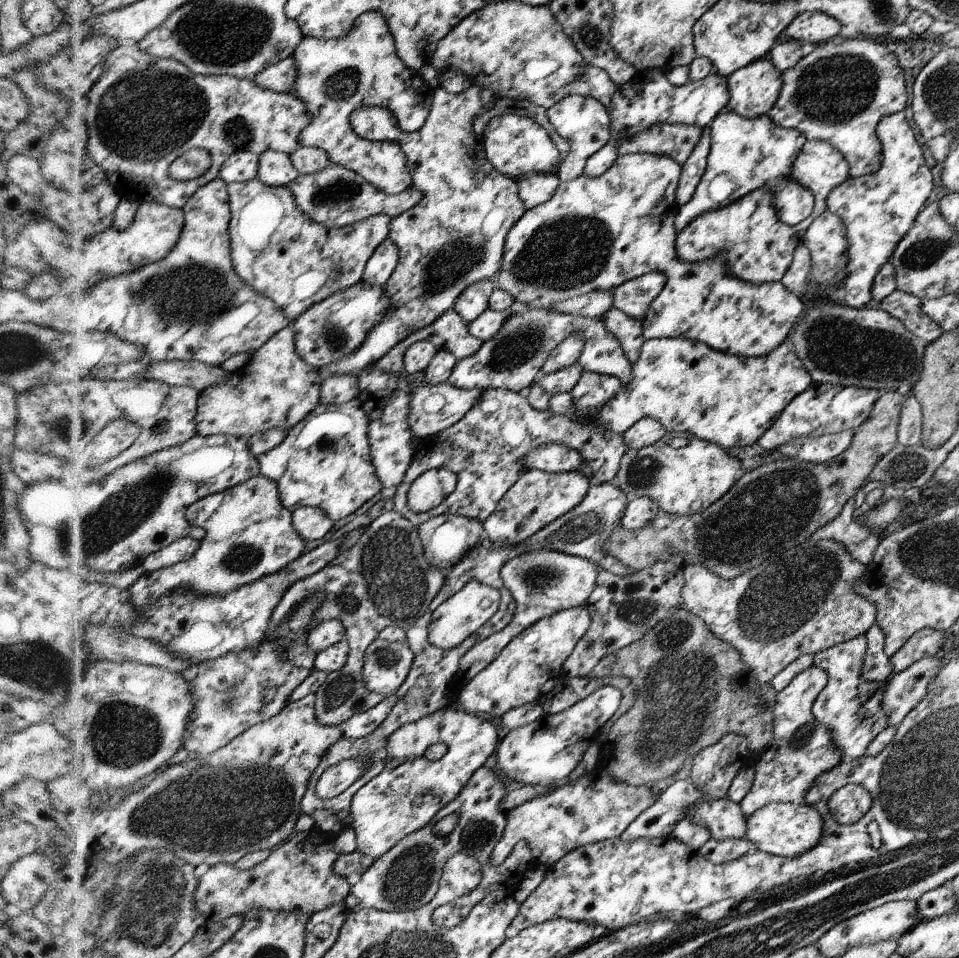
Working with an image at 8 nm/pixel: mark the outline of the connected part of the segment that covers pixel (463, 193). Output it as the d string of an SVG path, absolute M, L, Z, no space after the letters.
M472 85L467 88L466 91L461 93L451 93L444 90L442 87L435 89L434 104L431 108L430 116L426 123L424 123L423 128L420 131L413 132L408 136L404 134L404 131L396 126L396 120L394 118L376 118L376 120L382 120L382 122L376 122L378 126L374 126L374 120L370 122L370 136L378 136L380 141L382 141L382 134L388 134L390 141L396 141L398 144L402 145L403 151L407 156L409 162L409 169L413 174L413 184L412 186L418 187L423 192L423 200L415 204L412 208L409 208L406 212L399 214L398 216L391 217L391 230L389 238L395 241L399 246L400 260L399 264L395 268L395 272L392 274L391 278L387 280L384 284L385 295L391 298L389 303L389 312L386 314L385 319L378 327L375 327L371 334L367 337L367 340L354 355L349 356L347 359L342 359L336 361L335 363L330 363L326 367L320 368L324 376L330 375L359 375L362 370L373 366L373 364L381 359L382 356L386 355L392 347L396 346L400 340L411 335L412 332L418 330L419 328L425 327L430 323L433 323L436 319L440 318L444 312L448 309L452 309L455 306L456 299L459 298L460 294L470 287L472 283L482 279L496 279L499 270L503 266L503 255L506 254L506 238L508 231L516 224L517 220L528 210L525 208L525 202L520 198L520 188L518 182L511 177L504 176L499 170L494 168L494 165L487 159L486 155L486 145L483 143L482 138L476 136L473 124L476 117L483 114L484 108L490 108L493 106L493 102L496 100L494 93L486 87Z

